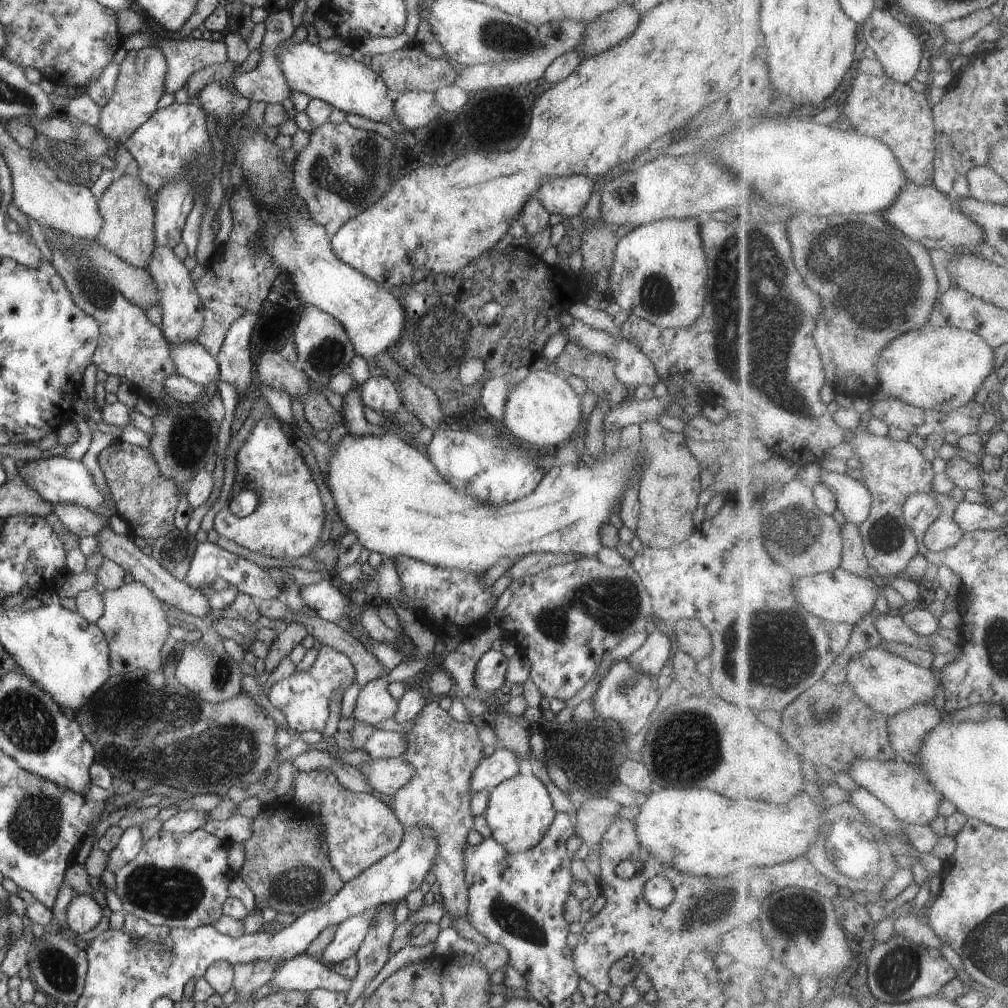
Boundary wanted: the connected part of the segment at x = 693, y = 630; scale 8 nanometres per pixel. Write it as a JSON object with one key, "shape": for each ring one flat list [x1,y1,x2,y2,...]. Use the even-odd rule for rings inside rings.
{"shape":[[683,619,673,623,680,649,689,654,695,663,713,654,713,643,708,629,696,619]]}

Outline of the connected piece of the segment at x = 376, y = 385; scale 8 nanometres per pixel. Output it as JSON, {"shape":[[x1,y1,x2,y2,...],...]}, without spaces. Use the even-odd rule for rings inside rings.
{"shape":[[370,376,360,386,360,396,366,408,382,414,392,415,402,405,398,388,383,376]]}

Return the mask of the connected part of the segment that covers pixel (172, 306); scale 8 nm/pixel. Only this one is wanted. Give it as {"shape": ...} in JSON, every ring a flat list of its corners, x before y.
{"shape":[[154,246,154,252,150,256,147,271,154,278,159,292,162,307,162,321,164,324,164,336,172,340,174,344,178,342,196,341,202,328,206,311,202,306,202,300,197,293,197,285,192,282,191,271,186,268,183,262,174,254,173,249,166,246]]}

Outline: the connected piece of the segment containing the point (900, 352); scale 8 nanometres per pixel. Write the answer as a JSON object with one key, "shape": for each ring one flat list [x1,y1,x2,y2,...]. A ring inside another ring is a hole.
{"shape":[[931,322,894,340,880,358,879,371,879,390,884,394,924,410,950,412,970,404,994,374,996,348,980,333,950,325,937,327]]}

